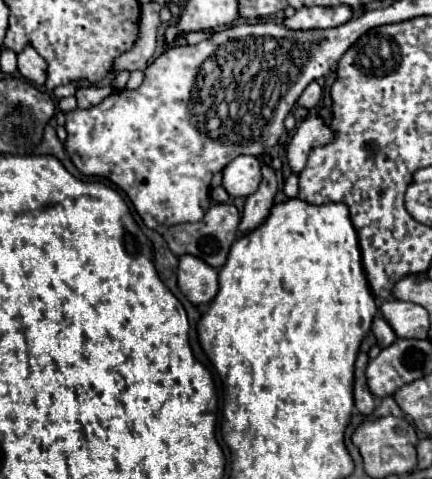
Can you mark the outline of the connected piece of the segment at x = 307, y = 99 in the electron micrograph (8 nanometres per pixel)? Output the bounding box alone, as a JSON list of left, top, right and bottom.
[299,82,321,108]

